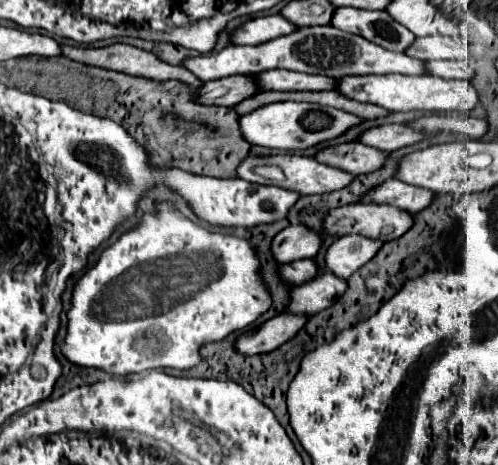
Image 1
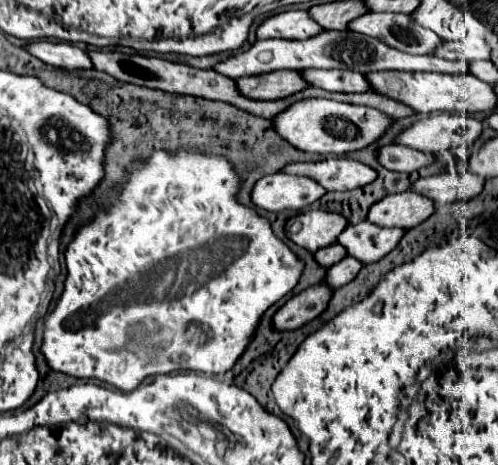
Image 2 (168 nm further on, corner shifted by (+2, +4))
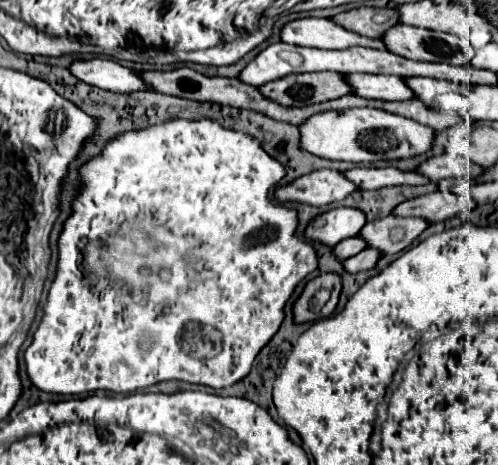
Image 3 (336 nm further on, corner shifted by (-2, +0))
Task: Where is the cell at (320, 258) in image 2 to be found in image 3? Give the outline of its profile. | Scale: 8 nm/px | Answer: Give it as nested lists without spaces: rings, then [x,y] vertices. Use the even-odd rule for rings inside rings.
[[[352,236],[352,238],[342,240],[340,244],[336,244],[336,246],[334,246],[334,256],[336,256],[338,260],[346,260],[346,258],[350,258],[350,256],[356,256],[356,254],[358,254],[358,252],[362,252],[364,248],[366,248],[364,240],[360,240],[360,238]]]

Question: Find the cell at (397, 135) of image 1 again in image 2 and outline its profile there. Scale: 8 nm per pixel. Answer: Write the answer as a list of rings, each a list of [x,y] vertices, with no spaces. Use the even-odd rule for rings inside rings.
[[[438,114],[414,122],[414,126],[398,136],[398,144],[434,154],[458,146],[470,148],[480,138],[482,130],[482,122],[474,116]]]

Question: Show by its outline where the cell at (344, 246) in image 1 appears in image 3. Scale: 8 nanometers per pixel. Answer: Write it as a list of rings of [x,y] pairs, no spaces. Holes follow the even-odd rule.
[[[390,214],[386,218],[366,222],[358,236],[368,244],[368,248],[376,248],[382,256],[388,256],[408,248],[426,228],[428,222],[422,218],[396,218]]]

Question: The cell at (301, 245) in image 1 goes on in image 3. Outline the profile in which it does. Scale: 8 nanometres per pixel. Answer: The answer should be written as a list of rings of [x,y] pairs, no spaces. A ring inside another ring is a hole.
[[[334,208],[316,216],[316,224],[312,222],[304,230],[304,236],[308,240],[322,242],[334,248],[338,242],[356,236],[360,228],[366,224],[366,216],[356,208]]]

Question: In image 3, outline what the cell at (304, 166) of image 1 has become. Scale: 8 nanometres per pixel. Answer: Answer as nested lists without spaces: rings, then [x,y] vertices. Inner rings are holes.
[[[352,168],[342,172],[358,190],[376,190],[384,186],[398,186],[398,184],[426,184],[424,176],[418,172],[400,172],[396,168]]]

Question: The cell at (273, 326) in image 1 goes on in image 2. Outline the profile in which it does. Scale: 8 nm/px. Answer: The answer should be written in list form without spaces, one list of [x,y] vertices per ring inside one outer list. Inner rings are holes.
[[[326,282],[314,284],[300,294],[292,296],[278,312],[274,320],[276,330],[296,330],[302,324],[320,316],[332,298],[332,288]]]

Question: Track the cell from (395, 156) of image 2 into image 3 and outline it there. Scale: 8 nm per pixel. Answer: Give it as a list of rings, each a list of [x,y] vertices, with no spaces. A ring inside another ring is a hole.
[[[432,156],[428,158],[426,162],[422,162],[418,168],[416,168],[418,174],[426,176],[428,180],[436,182],[440,178],[452,178],[452,176],[464,176],[464,178],[476,178],[480,176],[482,168],[478,164],[472,164],[470,160],[454,160],[450,156]]]

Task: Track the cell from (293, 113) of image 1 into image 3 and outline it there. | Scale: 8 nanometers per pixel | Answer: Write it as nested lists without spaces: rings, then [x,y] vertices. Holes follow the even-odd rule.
[[[352,108],[352,110],[326,110],[310,116],[300,130],[300,146],[326,160],[344,160],[344,162],[378,162],[378,160],[396,160],[422,154],[430,148],[434,130],[422,126],[414,120],[388,114],[376,108]]]

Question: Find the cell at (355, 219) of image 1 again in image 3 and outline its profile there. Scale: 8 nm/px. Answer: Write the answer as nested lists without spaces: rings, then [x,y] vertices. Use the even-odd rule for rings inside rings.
[[[432,192],[418,198],[410,198],[402,204],[398,204],[392,214],[394,216],[412,216],[412,218],[424,218],[428,224],[442,222],[452,216],[456,216],[460,210],[468,212],[476,204],[474,200],[468,200],[464,196],[456,196],[450,192]]]

